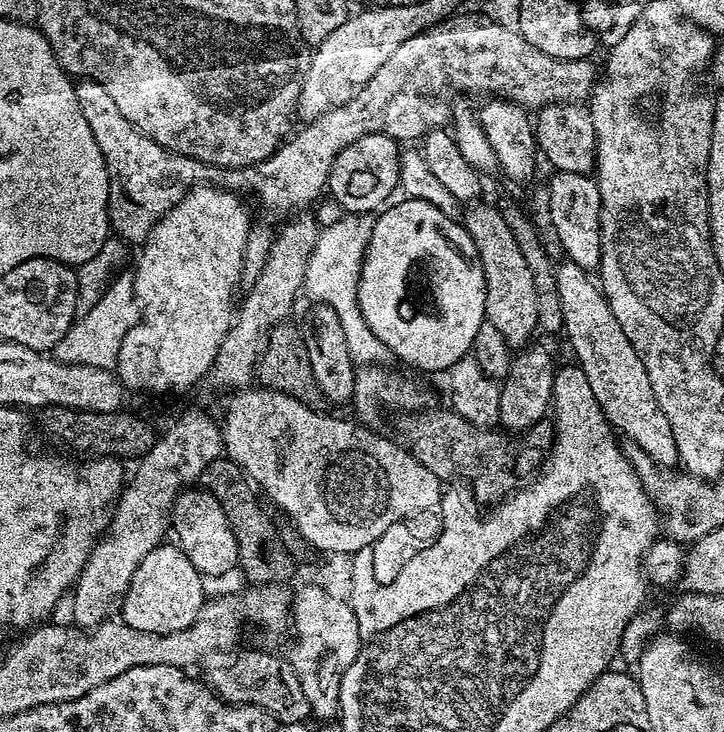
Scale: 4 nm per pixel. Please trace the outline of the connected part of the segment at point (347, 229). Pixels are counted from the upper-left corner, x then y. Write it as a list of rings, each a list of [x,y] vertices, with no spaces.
[[[344,214],[341,217],[341,220],[336,220],[333,224],[328,225],[325,223],[321,227],[310,262],[308,263],[303,291],[306,293],[306,296],[308,292],[308,296],[312,299],[312,302],[316,304],[328,304],[334,310],[334,314],[338,314],[338,322],[342,322],[342,330],[346,333],[346,344],[350,346],[350,354],[353,361],[360,366],[371,365],[372,363],[384,360],[382,358],[386,356],[386,349],[384,343],[372,333],[370,326],[366,326],[366,322],[360,313],[360,303],[356,299],[358,298],[358,288],[360,286],[360,267],[368,249],[374,220],[368,214]]]

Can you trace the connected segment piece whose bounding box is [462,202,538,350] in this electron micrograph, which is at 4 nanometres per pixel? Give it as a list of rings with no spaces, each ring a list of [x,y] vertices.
[[[469,203],[463,209],[462,223],[474,242],[474,250],[478,250],[486,278],[484,319],[500,331],[502,338],[506,338],[513,350],[519,350],[531,345],[534,340],[532,335],[538,332],[534,274],[530,274],[530,266],[526,266],[526,258],[522,258],[522,250],[518,250],[518,242],[514,242],[514,234],[510,234],[510,226],[506,226],[506,218],[502,218],[500,208],[480,203]]]

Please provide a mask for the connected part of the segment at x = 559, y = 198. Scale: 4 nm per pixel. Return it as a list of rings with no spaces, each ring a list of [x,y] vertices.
[[[557,172],[546,180],[550,196],[551,231],[564,247],[571,263],[580,268],[596,270],[600,267],[600,195],[596,181],[583,172]]]

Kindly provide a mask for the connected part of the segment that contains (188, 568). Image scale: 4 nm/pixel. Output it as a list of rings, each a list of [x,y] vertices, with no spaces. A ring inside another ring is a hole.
[[[175,543],[158,545],[134,570],[134,578],[124,595],[122,616],[134,630],[150,630],[150,634],[174,634],[186,630],[198,618],[206,602],[205,577],[190,562],[190,558]]]

